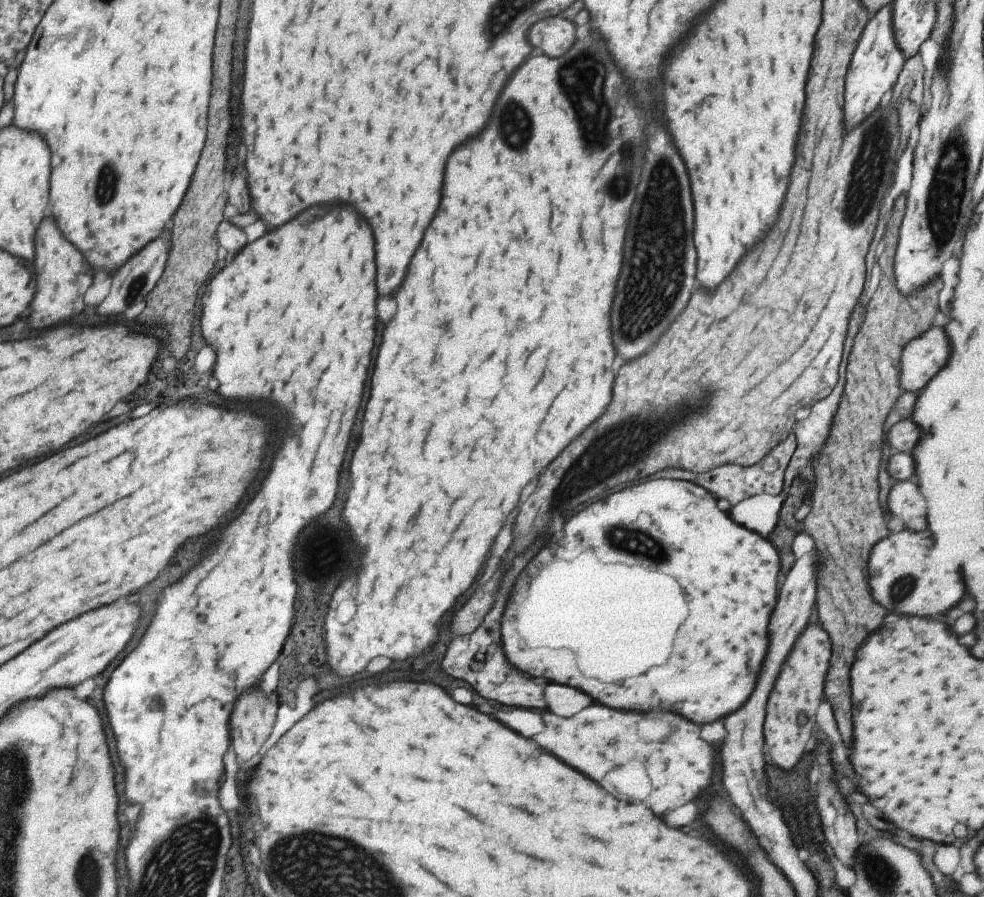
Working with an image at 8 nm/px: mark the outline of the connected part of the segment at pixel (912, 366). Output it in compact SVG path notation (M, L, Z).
M930 327L923 335L909 340L901 352L901 375L899 385L905 392L918 393L921 388L927 385L927 382L947 363L951 354L950 342L947 334L942 327Z

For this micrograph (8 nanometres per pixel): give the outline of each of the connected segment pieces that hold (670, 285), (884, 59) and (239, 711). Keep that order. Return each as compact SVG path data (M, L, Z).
M650 124L648 128L648 152L642 170L642 180L638 186L638 198L630 212L630 222L626 230L624 242L624 262L622 274L616 286L616 298L612 304L612 342L616 344L616 352L626 360L644 354L658 340L658 336L676 320L676 316L684 310L692 290L696 288L696 250L692 242L692 226L694 226L694 210L690 196L690 178L686 166L672 146L666 130L658 130L658 124Z
M890 4L882 7L874 16L870 17L852 53L843 92L843 116L846 128L856 128L866 117L878 109L882 96L893 88L898 74L904 66L906 58L895 41L891 12Z
M260 688L244 692L232 710L232 746L238 754L238 766L260 754L270 736L278 710L278 694L264 694Z

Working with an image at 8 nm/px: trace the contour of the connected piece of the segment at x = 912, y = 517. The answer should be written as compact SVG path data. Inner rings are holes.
M896 481L888 493L888 508L914 532L926 530L926 504L916 482Z

